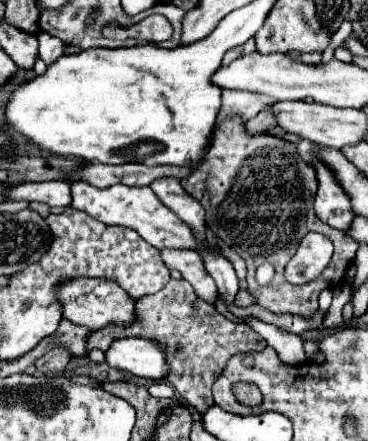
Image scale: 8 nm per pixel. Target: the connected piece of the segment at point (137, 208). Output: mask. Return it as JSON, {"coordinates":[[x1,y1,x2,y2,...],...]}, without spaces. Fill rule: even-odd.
{"coordinates":[[70,182,72,188,72,208,82,210,96,218,98,222,104,222,108,226,126,226,136,230,148,244,156,246,158,250,162,248,198,248,190,228,178,220,178,216,166,208,156,194,148,186,126,186,126,184,116,184,106,190,98,190,86,182]]}

